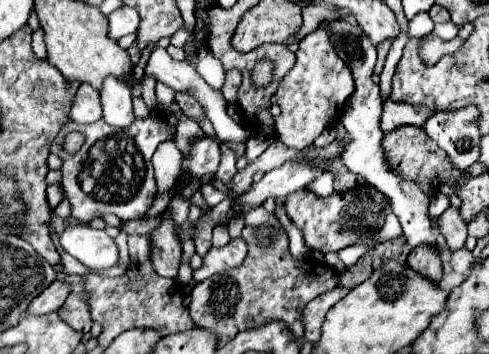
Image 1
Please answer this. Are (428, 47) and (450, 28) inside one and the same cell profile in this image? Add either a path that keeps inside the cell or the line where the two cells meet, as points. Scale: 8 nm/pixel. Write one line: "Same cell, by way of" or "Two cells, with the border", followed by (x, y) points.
Two cells, with the border (432, 33), (446, 41), (458, 37)

